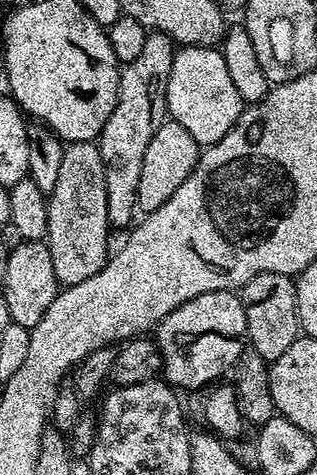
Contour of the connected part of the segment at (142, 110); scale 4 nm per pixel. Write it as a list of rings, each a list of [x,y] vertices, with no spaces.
[[[147,32],[140,56],[132,59],[132,63],[121,66],[116,107],[112,107],[108,123],[104,123],[102,132],[96,138],[100,159],[104,159],[104,183],[108,183],[108,219],[115,230],[129,230],[135,220],[140,170],[144,168],[144,151],[148,151],[152,135],[156,135],[156,131],[168,117],[166,92],[175,52],[175,43],[165,34]]]

